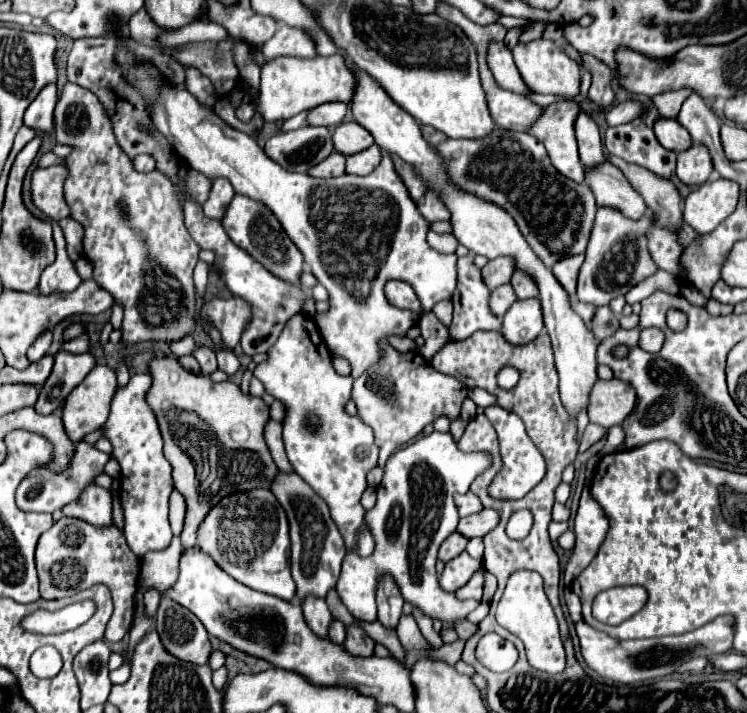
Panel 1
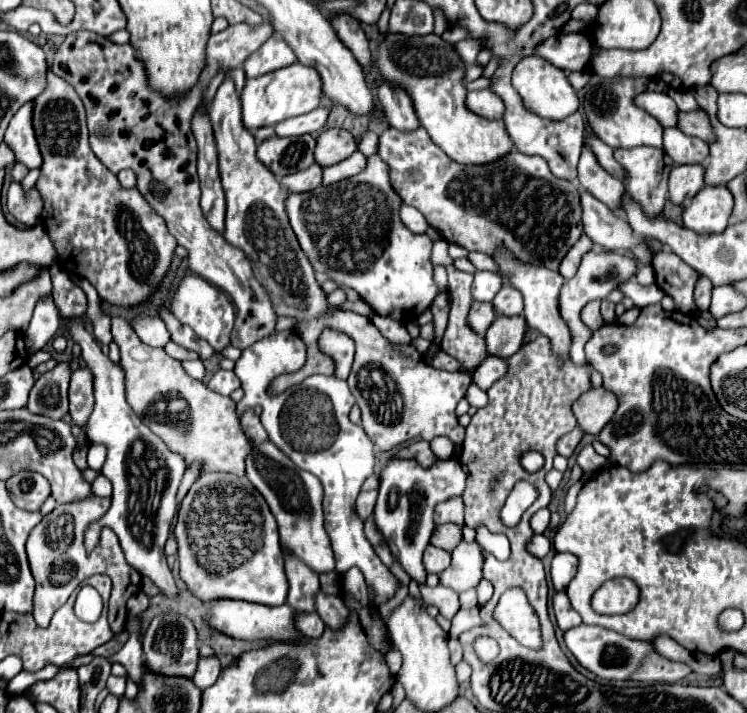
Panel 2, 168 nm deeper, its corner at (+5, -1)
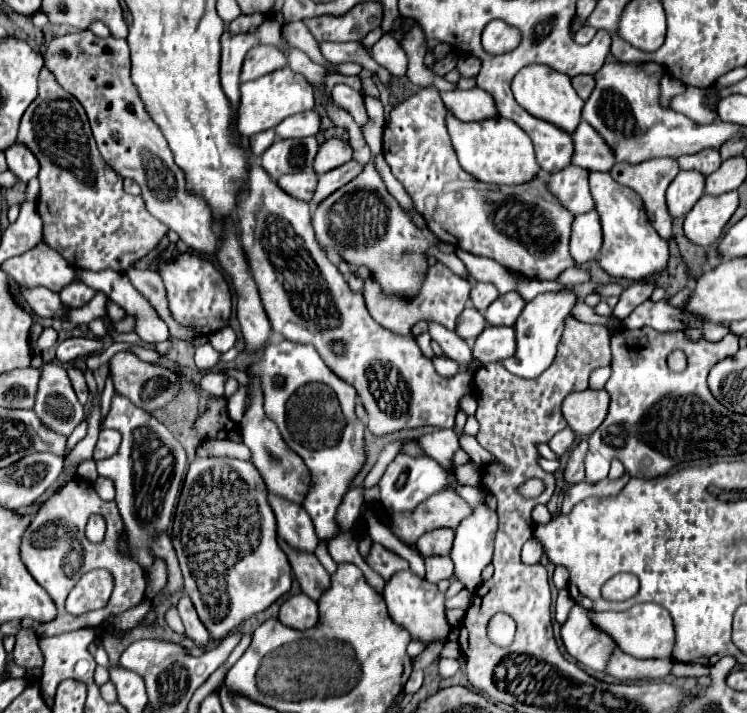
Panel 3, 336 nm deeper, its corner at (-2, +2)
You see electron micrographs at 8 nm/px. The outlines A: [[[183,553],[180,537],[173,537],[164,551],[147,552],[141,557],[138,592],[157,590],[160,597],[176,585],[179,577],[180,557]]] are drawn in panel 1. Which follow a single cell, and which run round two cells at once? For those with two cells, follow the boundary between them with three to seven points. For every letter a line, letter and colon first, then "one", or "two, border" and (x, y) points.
A: one

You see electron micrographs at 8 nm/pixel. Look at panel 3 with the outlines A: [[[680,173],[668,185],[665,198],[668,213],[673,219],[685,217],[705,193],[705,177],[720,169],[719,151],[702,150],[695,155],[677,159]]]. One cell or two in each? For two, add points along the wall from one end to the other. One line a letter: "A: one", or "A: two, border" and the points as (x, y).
A: two, border (681, 171), (695, 170), (704, 177)

